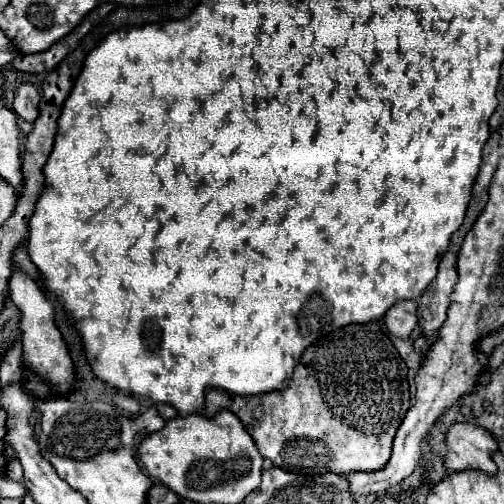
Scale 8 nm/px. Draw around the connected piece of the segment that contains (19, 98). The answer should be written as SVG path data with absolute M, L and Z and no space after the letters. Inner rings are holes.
M23 83L13 99L13 111L25 121L35 121L39 117L39 101L39 89L31 83Z

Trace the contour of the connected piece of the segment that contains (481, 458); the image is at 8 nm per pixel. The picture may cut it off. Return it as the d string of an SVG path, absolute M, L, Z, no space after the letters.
M455 423L447 431L447 447L449 453L445 457L445 465L451 471L477 469L491 477L497 473L491 453L495 453L499 445L487 429L471 423Z

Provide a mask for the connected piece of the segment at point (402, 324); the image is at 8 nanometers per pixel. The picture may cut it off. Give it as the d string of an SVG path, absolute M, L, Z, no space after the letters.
M399 301L385 313L385 327L391 335L399 339L409 339L413 329L417 327L417 303L415 301Z

